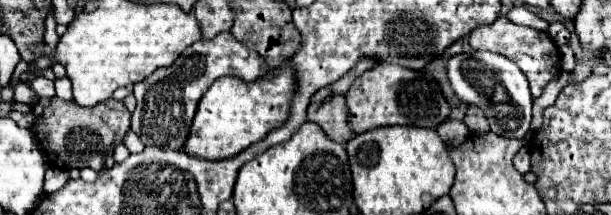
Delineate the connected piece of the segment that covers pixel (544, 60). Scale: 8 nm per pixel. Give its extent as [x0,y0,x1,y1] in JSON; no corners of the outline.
[468,16,560,98]

